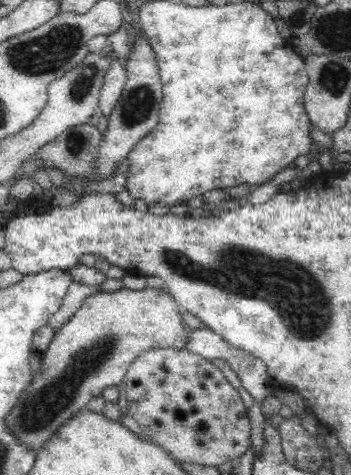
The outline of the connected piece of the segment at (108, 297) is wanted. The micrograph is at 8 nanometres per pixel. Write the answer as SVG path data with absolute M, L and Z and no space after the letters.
M146 287L141 291L122 288L114 292L100 291L87 296L68 322L55 328L54 336L46 348L40 353L40 371L32 375L32 380L18 396L18 408L10 412L10 428L22 436L22 440L30 440L34 448L40 448L62 424L82 410L94 398L109 386L120 385L130 365L143 352L150 349L170 347L184 349L189 328L184 327L174 297L166 290Z

